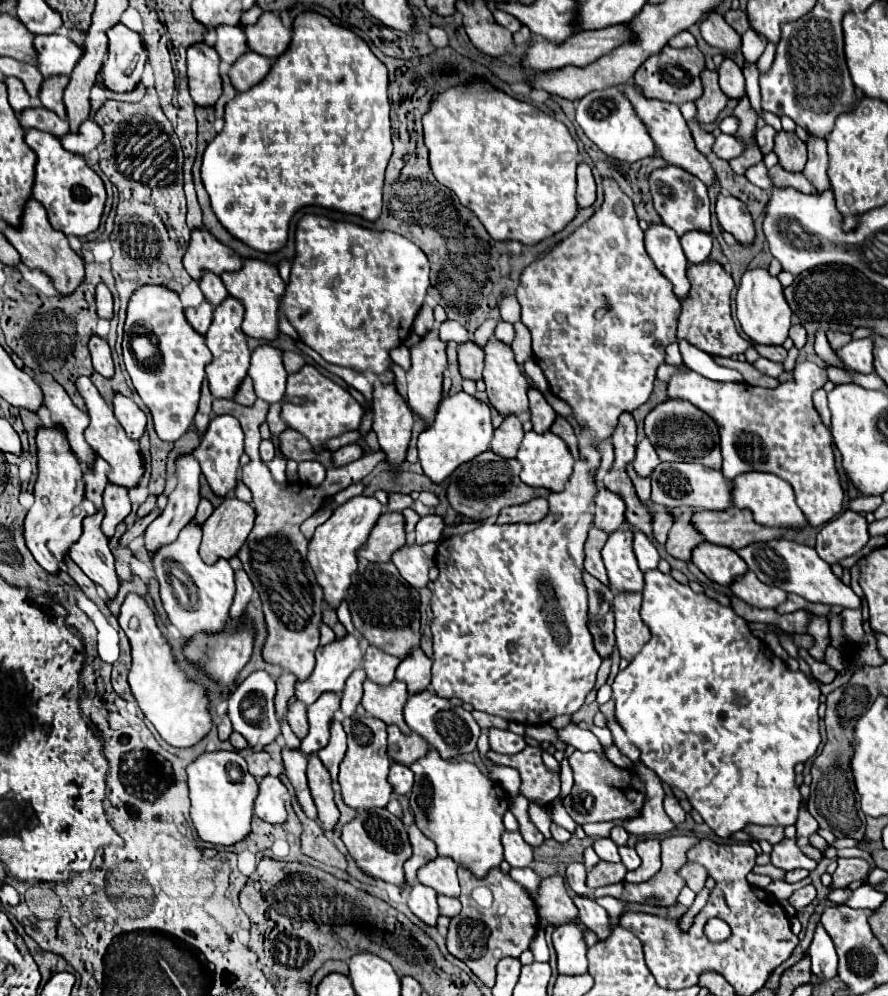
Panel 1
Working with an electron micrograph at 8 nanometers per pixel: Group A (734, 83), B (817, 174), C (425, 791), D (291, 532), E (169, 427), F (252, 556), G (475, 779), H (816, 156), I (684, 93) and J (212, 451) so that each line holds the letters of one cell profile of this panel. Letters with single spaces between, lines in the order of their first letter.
A
B H
C G
D F
E
I
J

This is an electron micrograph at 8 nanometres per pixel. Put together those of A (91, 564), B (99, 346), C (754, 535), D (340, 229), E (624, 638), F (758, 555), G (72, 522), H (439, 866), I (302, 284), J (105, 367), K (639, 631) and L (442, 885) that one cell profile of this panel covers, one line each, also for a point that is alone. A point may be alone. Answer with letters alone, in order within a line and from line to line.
A
B J
C
D I
E K
F
G
H L

